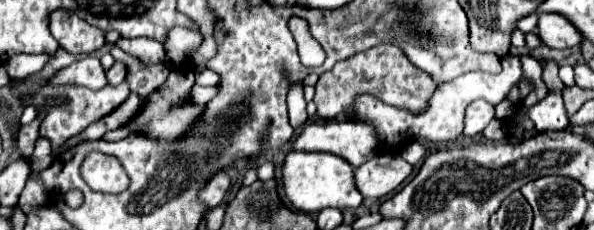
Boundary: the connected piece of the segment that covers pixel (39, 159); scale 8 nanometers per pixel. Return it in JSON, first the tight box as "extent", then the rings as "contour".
{"extent":[32,137,52,173],"contour":[[[38,137],[36,145],[34,145],[34,167],[32,167],[32,171],[38,173],[38,171],[46,169],[50,157],[52,157],[52,143],[50,143],[50,139]]]}

